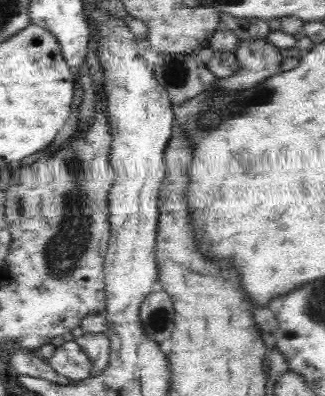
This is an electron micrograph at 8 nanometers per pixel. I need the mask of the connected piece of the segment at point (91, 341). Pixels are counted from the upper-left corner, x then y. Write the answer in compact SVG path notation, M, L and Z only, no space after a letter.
M106 333L98 334L95 336L83 334L74 340L80 345L83 354L87 356L91 362L91 373L89 378L99 377L103 371L110 367L111 349L110 340Z

